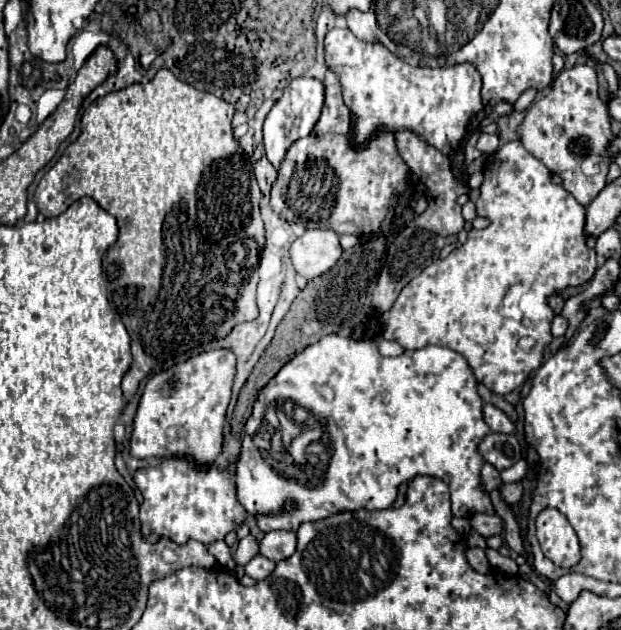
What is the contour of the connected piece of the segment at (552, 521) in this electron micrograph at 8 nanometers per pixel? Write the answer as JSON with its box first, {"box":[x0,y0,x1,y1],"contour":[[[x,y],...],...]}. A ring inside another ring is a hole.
{"box":[535,510,579,568],"contour":[[[541,510],[535,520],[535,526],[541,550],[553,564],[559,564],[561,568],[571,568],[579,562],[577,534],[559,510]]]}

